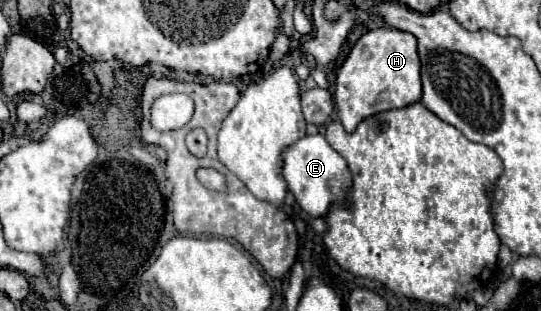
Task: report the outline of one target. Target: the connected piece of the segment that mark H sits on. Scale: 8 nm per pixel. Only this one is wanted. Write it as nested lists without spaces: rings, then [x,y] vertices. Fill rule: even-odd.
[[[379,27],[367,31],[351,49],[335,81],[337,115],[347,131],[381,111],[401,109],[421,99],[421,61],[417,59],[417,39],[407,31]]]

